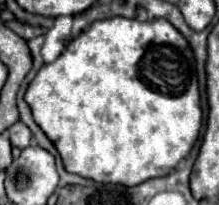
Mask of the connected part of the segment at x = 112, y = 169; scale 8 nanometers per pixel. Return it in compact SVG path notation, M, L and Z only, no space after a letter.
M111 17L95 21L67 45L57 61L39 69L25 93L25 101L29 103L37 125L55 143L69 173L77 173L97 183L127 187L167 175L189 155L203 123L191 45L187 45L187 39L167 19L137 21Z

